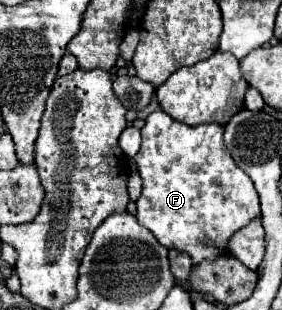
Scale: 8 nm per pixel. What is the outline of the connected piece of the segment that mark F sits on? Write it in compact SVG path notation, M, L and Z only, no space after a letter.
M159 109L147 117L147 123L141 129L141 137L143 143L135 155L137 171L143 179L143 193L137 199L137 221L147 227L163 247L187 253L193 259L193 265L199 265L205 259L213 261L221 255L227 255L229 239L239 229L257 219L261 209L253 181L241 167L237 167L227 147L223 145L223 127L217 123L191 127L175 121Z

